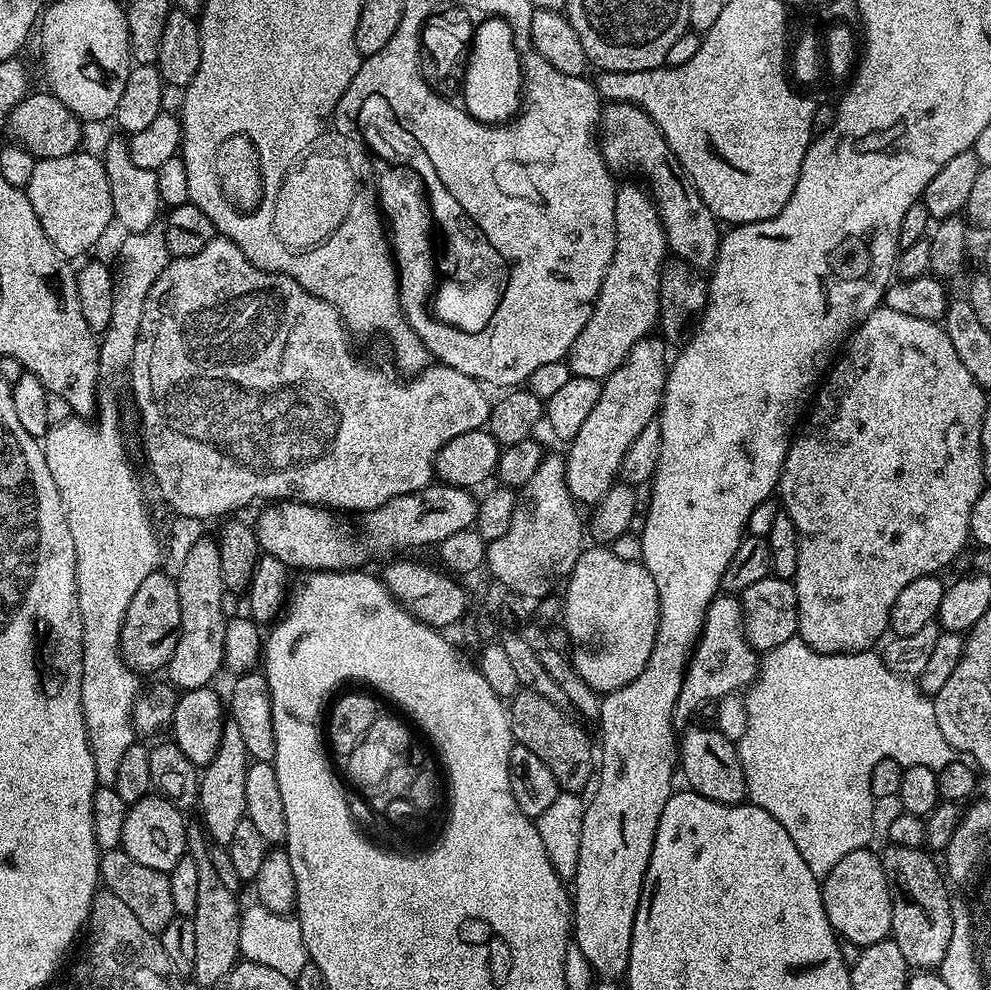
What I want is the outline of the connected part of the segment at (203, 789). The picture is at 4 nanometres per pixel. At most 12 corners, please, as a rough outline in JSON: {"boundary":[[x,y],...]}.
{"boundary":[[225,719],[199,773],[198,813],[215,845],[246,819],[250,757]]}

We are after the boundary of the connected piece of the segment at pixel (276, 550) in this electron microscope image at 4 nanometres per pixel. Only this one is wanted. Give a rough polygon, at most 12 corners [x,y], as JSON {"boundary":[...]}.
{"boundary":[[443,482],[390,498],[355,528],[272,502],[256,540],[290,570],[346,572],[379,552],[439,546],[476,523]]}

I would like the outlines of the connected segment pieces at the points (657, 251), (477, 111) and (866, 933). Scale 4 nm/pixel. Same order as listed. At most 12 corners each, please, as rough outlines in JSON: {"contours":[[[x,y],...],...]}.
{"contours":[[[616,189],[616,249],[566,357],[603,382],[657,327],[670,249],[656,203]],[[500,17],[473,29],[465,111],[507,123],[522,104],[515,29]],[[846,854],[820,893],[837,937],[889,939],[892,891],[881,857]]]}

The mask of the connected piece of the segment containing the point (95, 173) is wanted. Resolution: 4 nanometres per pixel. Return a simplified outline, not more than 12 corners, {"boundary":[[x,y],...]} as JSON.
{"boundary":[[37,160],[25,188],[43,232],[71,260],[114,220],[104,163]]}

